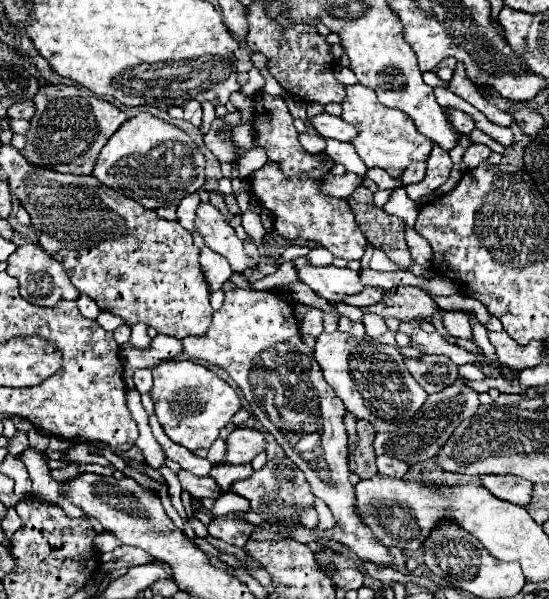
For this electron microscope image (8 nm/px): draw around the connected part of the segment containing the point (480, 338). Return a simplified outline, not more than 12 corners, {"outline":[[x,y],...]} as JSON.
{"outline":[[470,314],[473,341],[485,356],[498,365],[494,346],[488,339],[488,330]]}

